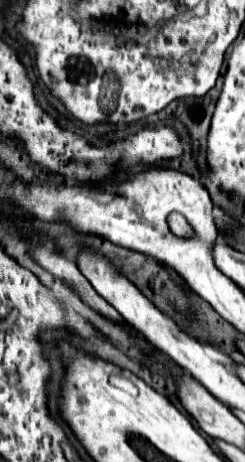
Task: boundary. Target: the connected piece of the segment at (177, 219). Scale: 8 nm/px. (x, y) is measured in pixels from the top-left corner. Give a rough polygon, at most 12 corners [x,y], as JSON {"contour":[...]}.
{"contour":[[182,214],[168,216],[168,228],[180,238],[192,236],[192,226]]}

